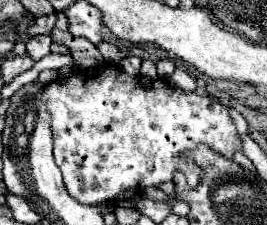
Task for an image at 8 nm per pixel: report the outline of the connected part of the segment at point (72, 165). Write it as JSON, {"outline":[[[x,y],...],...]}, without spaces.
{"outline":[[[102,64],[94,68],[82,68],[68,78],[52,80],[44,90],[44,102],[50,114],[50,128],[54,138],[54,160],[64,176],[64,186],[68,194],[80,204],[108,204],[116,202],[124,192],[140,192],[148,186],[158,186],[170,182],[174,172],[184,172],[188,184],[196,188],[204,170],[196,162],[188,160],[184,152],[194,150],[200,144],[210,146],[224,158],[232,160],[236,150],[242,150],[240,134],[224,104],[210,96],[200,96],[176,88],[164,78],[144,78],[124,74],[114,64]]]}

